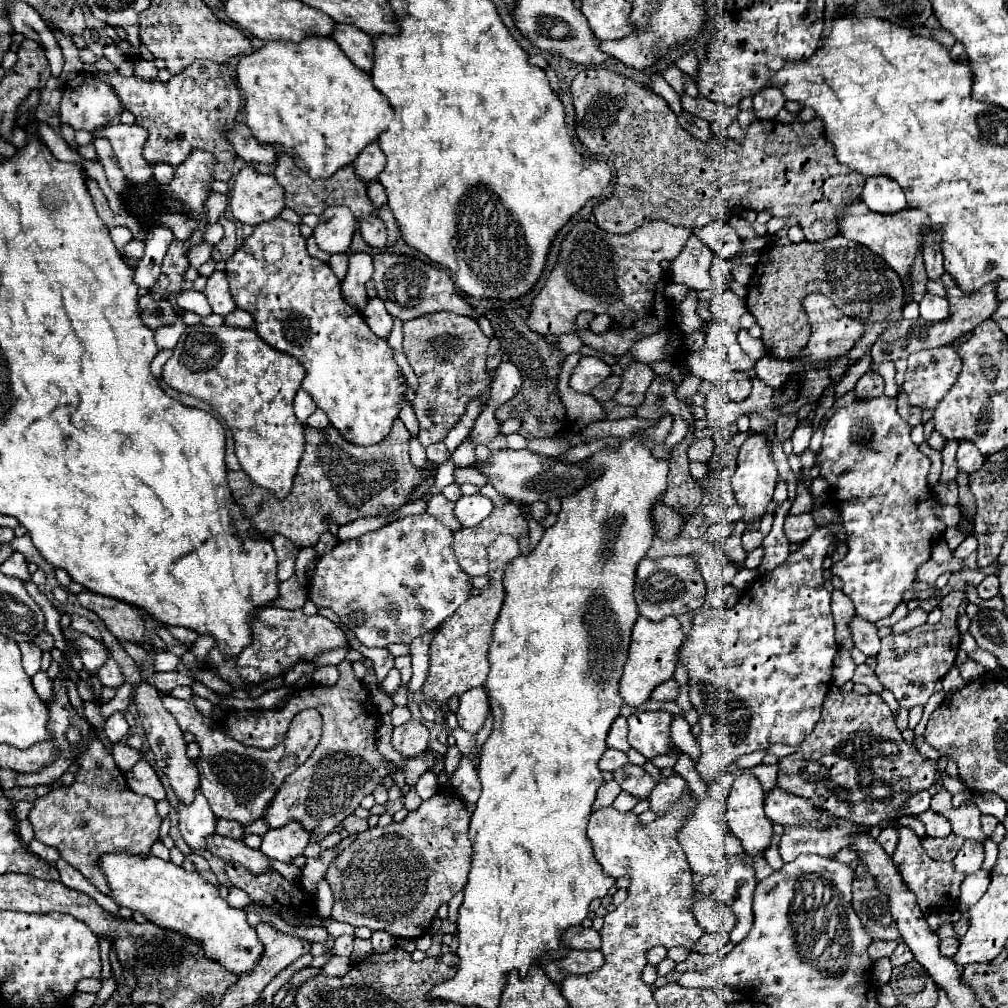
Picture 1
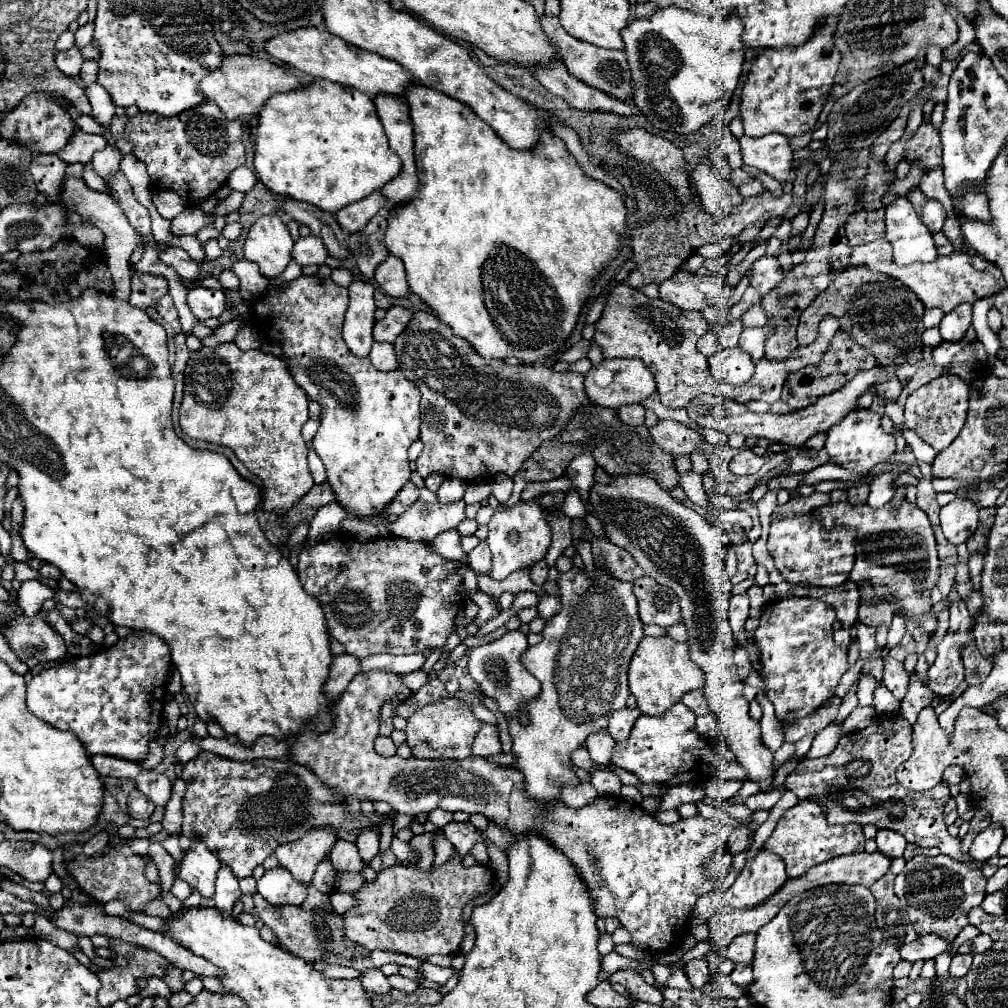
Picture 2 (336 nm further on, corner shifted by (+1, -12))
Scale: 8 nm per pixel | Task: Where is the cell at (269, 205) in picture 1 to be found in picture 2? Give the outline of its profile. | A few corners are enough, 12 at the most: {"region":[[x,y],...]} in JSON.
{"region":[[264,215],[248,231],[244,257],[274,279],[290,263],[286,223]]}

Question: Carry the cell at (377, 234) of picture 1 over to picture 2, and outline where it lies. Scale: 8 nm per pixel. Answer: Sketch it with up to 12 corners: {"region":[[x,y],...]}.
{"region":[[390,255],[374,279],[392,297],[410,293],[404,263]]}

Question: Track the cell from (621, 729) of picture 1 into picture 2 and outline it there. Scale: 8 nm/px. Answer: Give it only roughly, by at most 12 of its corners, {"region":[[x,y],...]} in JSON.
{"region":[[620,709],[610,717],[608,733],[624,741],[642,715],[636,709]]}

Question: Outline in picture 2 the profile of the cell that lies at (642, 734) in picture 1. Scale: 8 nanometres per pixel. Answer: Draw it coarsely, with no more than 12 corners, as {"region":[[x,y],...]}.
{"region":[[676,703],[640,715],[612,763],[642,783],[702,781],[722,757]]}

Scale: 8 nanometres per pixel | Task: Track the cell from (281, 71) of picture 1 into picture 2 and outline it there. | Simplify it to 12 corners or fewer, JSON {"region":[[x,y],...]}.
{"region":[[326,79],[258,115],[254,167],[338,213],[402,167],[374,101]]}

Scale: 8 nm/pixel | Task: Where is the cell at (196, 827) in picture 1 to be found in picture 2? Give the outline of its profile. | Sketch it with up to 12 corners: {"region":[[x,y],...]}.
{"region":[[220,867],[216,879],[216,909],[224,917],[232,917],[240,899],[238,881]]}

